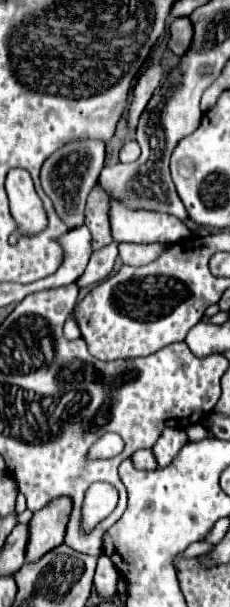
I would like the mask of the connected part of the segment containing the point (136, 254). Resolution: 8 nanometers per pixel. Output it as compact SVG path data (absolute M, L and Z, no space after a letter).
M152 243L152 245L118 245L118 255L124 265L146 265L154 261L160 251L164 249L164 243Z

